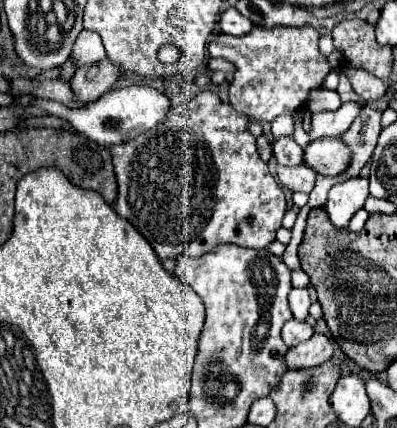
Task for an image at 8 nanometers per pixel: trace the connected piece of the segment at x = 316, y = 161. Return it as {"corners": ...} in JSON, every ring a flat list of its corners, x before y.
{"corners":[[323,138,305,148,305,164,317,174,337,176,351,164,351,150,341,138]]}

